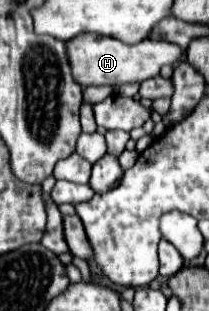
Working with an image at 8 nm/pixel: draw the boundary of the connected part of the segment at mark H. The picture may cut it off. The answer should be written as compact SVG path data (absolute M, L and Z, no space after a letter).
M80 34L74 40L66 42L70 66L74 80L86 86L116 86L126 82L144 82L160 74L162 66L174 66L182 60L184 50L178 44L170 44L166 40L142 40L138 44L126 44L116 38L100 36L100 34Z

